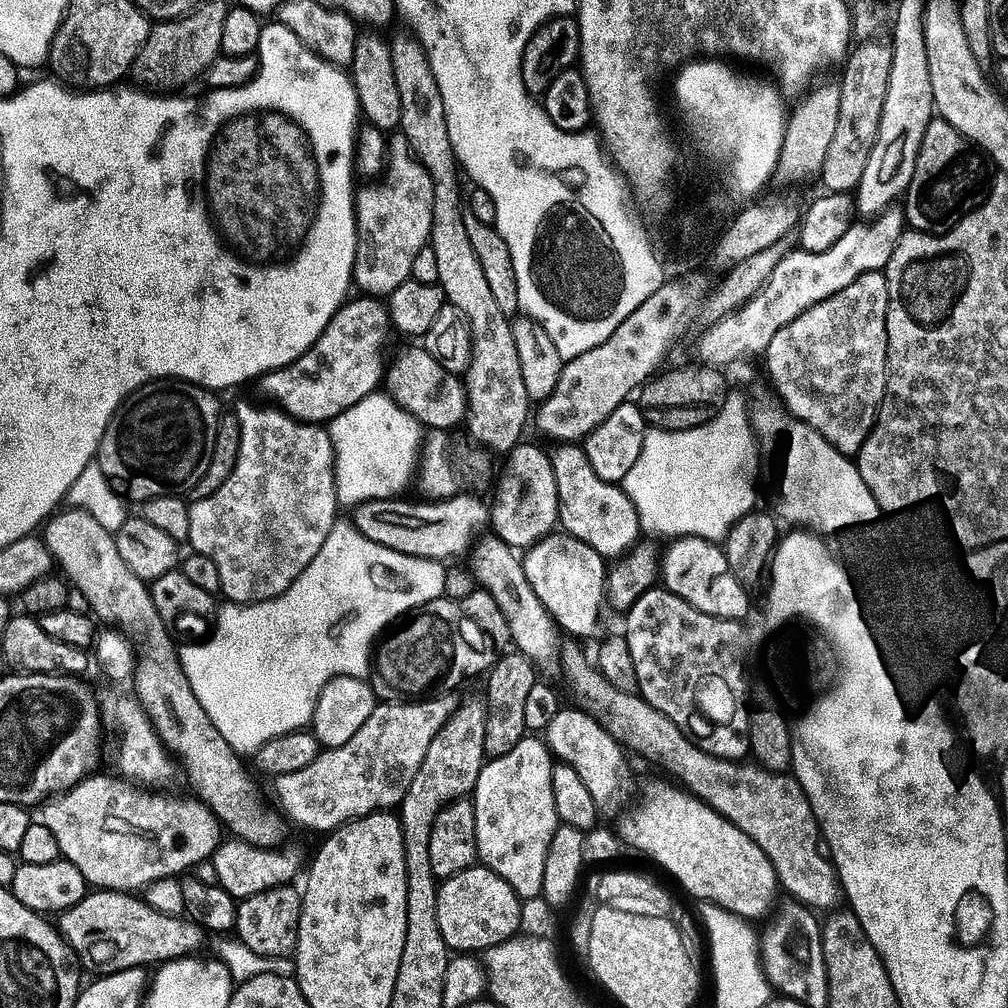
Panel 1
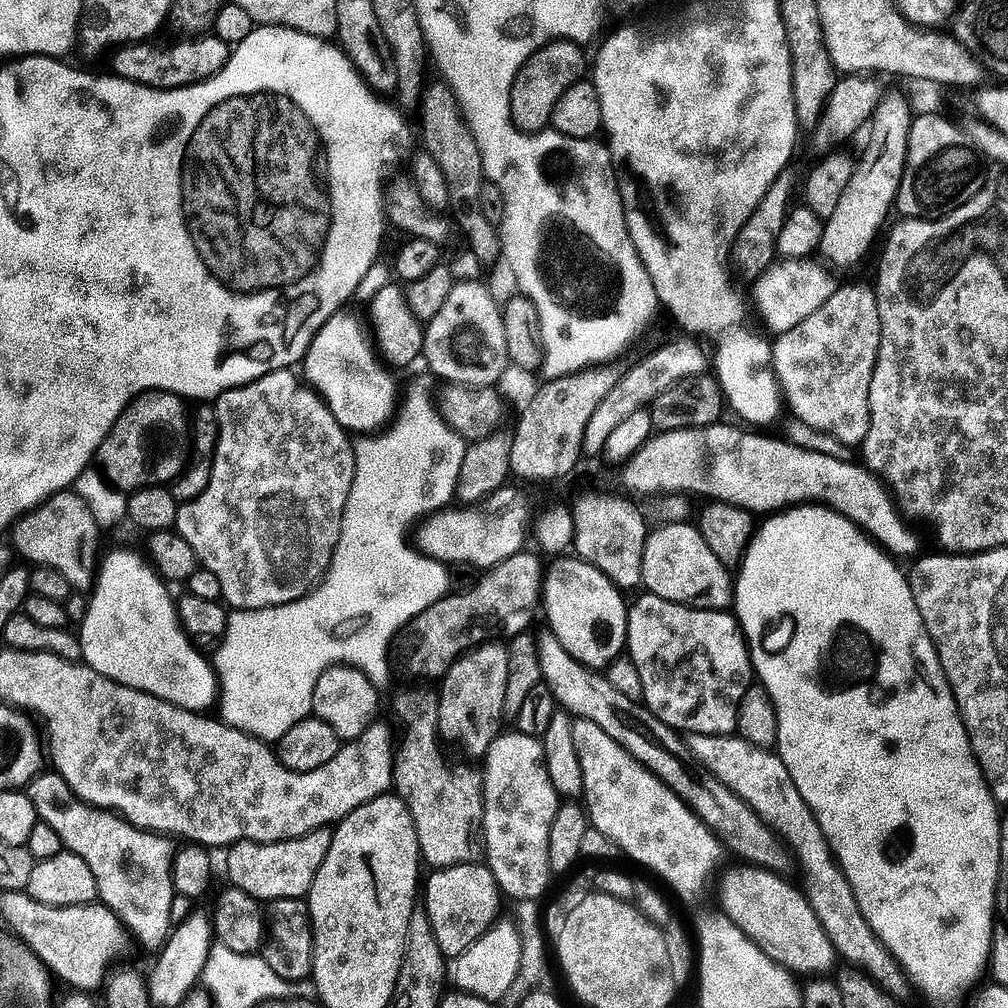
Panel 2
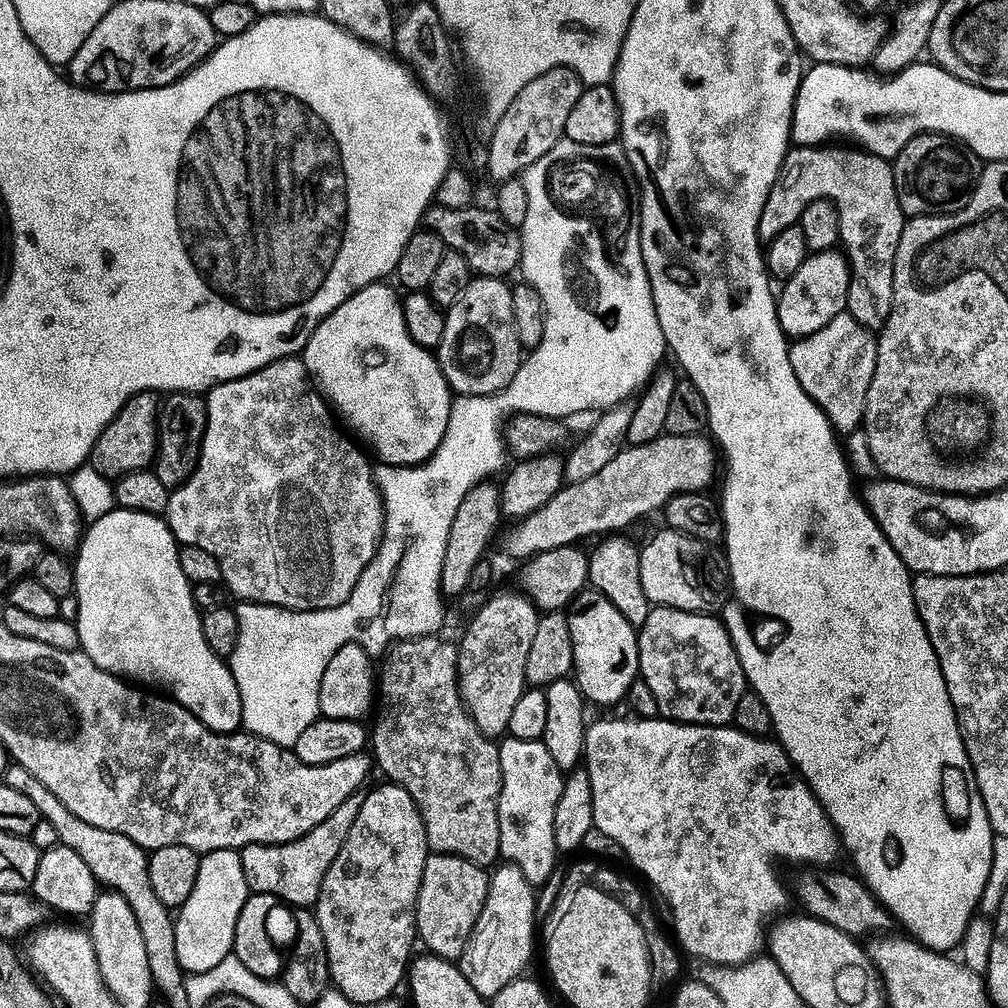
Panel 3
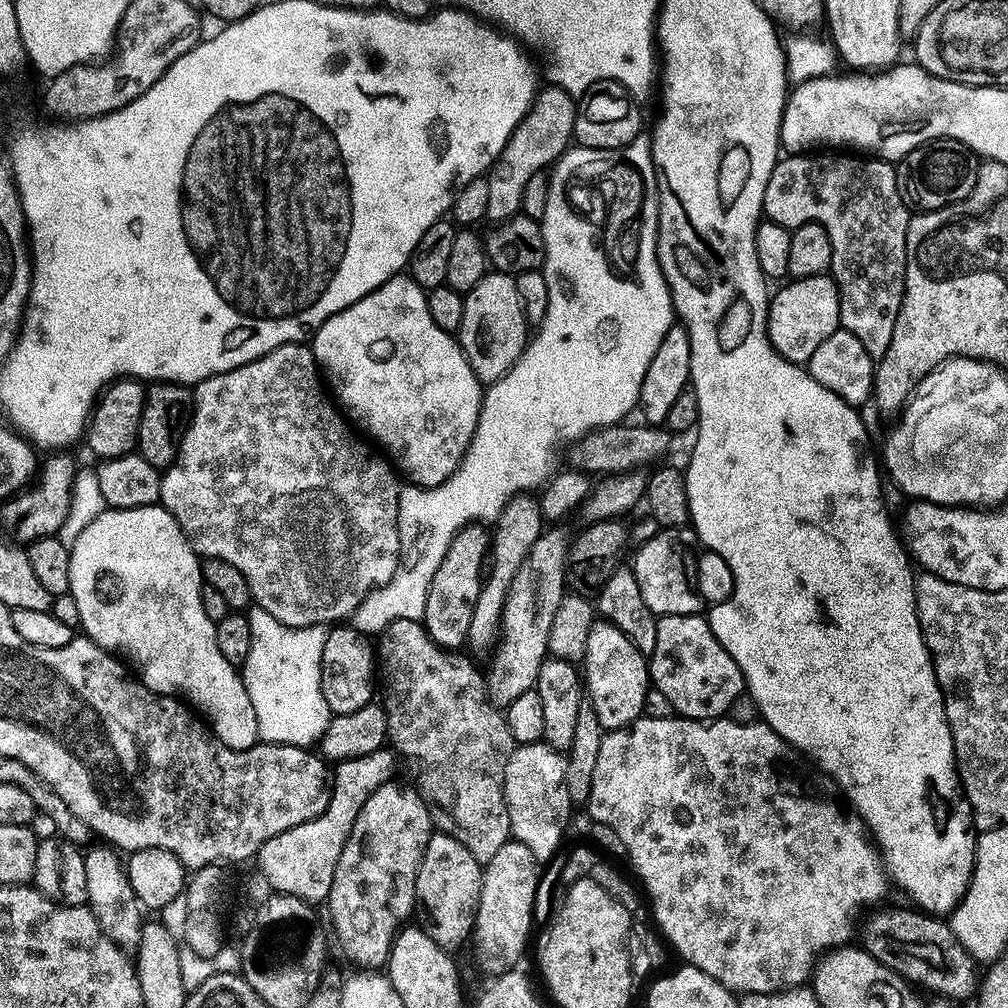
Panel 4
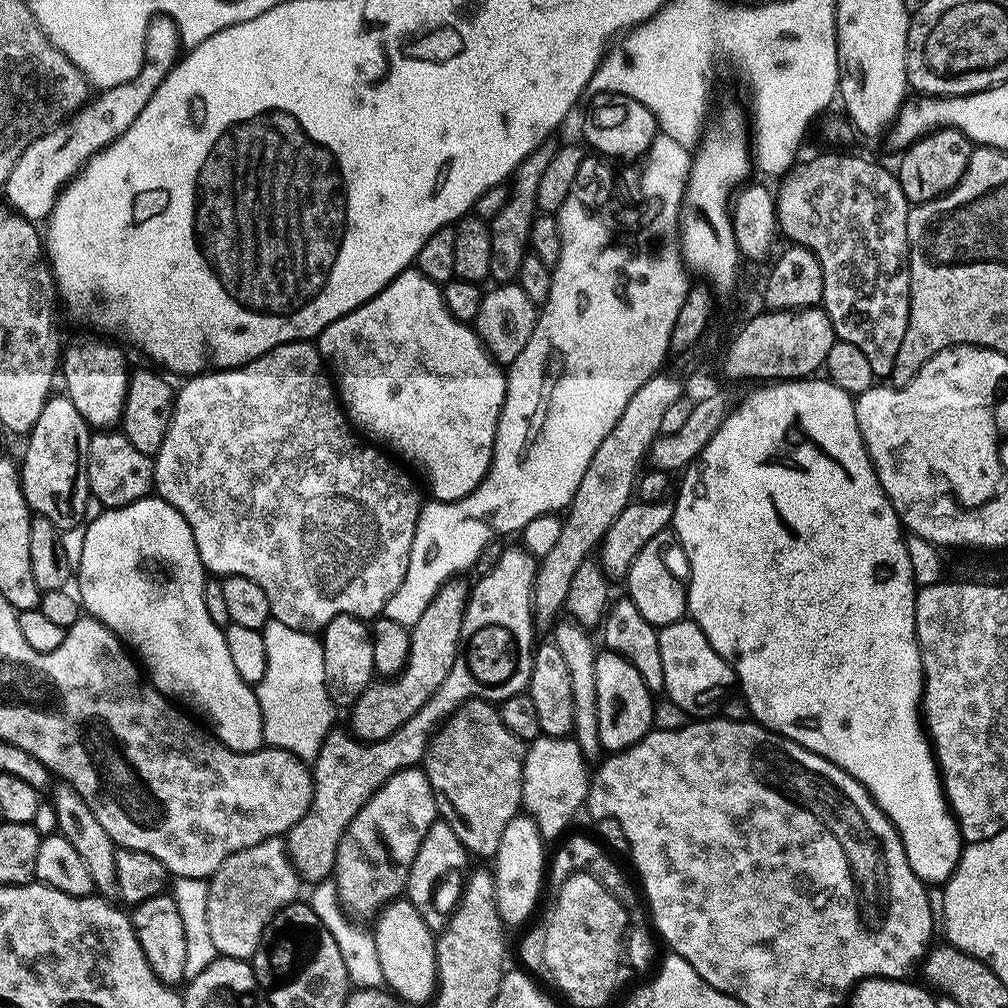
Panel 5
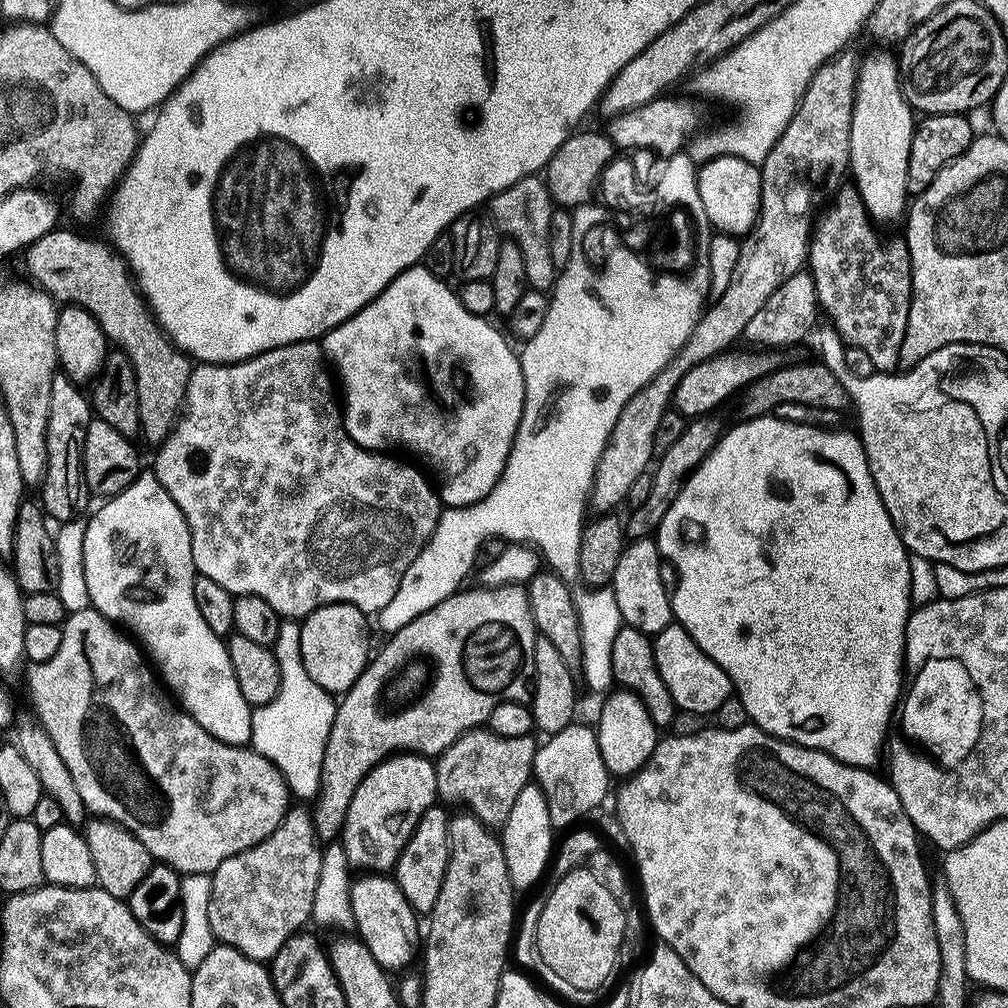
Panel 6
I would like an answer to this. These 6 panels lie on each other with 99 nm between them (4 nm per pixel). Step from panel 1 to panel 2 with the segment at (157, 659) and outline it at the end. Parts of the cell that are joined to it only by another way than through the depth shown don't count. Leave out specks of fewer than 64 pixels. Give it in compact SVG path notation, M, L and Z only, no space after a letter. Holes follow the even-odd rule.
M75 490L59 492L44 504L38 505L32 512L27 512L21 520L16 521L10 529L11 547L15 555L24 560L33 560L33 565L50 570L58 570L66 582L77 593L87 593L96 583L102 551L100 536L102 529L94 522L90 506L82 502Z

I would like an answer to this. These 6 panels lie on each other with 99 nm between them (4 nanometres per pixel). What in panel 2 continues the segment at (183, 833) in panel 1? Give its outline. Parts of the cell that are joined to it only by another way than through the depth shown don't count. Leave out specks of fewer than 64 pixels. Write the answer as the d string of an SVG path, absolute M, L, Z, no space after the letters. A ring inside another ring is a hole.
M45 770L28 783L27 794L30 802L34 802L34 810L38 810L40 823L52 827L58 838L62 838L65 849L73 852L94 873L94 882L98 886L99 903L104 904L118 919L123 922L131 937L140 942L148 952L159 954L168 944L168 937L174 931L172 920L172 903L178 900L175 884L172 881L177 845L169 837L161 836L158 832L143 832L134 827L115 812L104 812L100 808L79 800L66 786L66 782L54 770Z

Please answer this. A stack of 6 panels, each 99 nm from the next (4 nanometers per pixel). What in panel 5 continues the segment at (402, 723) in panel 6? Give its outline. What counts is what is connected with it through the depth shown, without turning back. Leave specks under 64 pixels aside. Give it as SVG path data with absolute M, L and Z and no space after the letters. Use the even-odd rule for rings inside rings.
M523 547L508 548L500 561L475 582L465 610L461 632L460 654L454 662L450 678L437 690L434 698L398 734L382 742L363 744L351 731L333 730L314 762L312 809L286 837L288 857L305 885L315 886L333 879L342 838L350 830L354 818L394 778L408 768L420 768L432 737L444 721L469 700L503 702L528 691L532 680L538 629L534 611L534 590L538 560Z

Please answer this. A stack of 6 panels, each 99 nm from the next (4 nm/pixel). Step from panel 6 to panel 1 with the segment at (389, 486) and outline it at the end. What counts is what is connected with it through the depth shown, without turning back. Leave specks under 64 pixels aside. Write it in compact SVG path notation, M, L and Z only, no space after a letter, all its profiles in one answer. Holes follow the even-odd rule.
M240 404L234 413L234 419L240 427L240 449L237 454L237 462L233 468L233 473L226 479L225 484L216 493L208 498L202 498L195 501L190 507L190 534L187 543L192 544L191 551L198 556L210 558L214 566L218 566L218 575L222 578L221 593L234 604L261 604L263 600L273 600L278 598L290 586L294 586L296 579L318 558L322 546L326 544L326 538L330 537L331 531L338 523L336 508L338 501L336 499L336 448L332 444L332 437L323 427L314 424L304 424L296 420L287 413L281 411L276 406L265 406L259 408L256 404Z

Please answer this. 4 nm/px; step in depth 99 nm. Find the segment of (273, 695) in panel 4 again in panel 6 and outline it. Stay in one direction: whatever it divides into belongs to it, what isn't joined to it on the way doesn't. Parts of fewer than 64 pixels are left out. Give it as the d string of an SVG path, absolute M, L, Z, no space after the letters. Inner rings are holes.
M299 623L282 624L274 651L278 658L282 682L274 702L264 708L255 709L252 713L251 747L270 762L274 762L276 769L287 780L293 797L300 799L301 796L308 800L304 802L312 802L320 794L324 751L328 745L330 730L334 726L338 704L333 693L322 690L322 686L318 686L314 678L310 678L302 662Z

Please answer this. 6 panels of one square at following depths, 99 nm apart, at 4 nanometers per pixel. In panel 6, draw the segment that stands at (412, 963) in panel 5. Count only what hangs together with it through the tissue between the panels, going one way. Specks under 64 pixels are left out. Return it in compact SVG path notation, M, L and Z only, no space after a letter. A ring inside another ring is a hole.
M364 874L352 886L352 902L359 939L364 941L370 953L389 974L400 972L418 960L416 943L422 940L422 920L410 906L406 894L388 874Z

